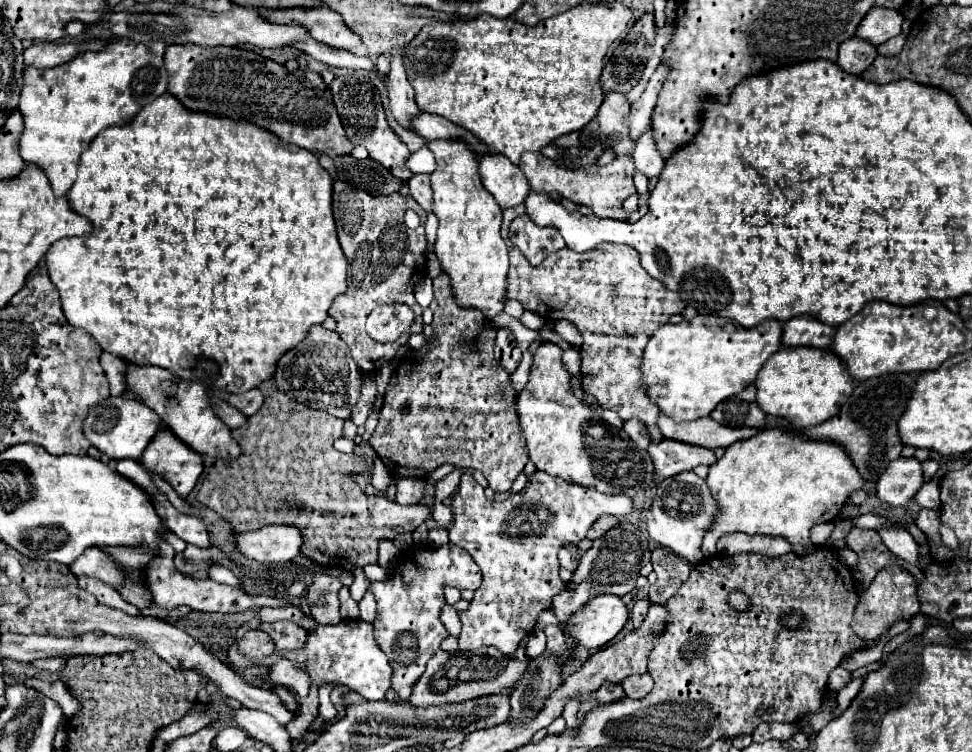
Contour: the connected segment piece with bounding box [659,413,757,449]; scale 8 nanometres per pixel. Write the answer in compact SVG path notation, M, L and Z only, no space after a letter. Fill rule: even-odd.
M659 413L659 429L663 437L683 441L683 443L693 443L701 447L729 447L735 441L747 439L755 435L757 429L731 429L725 425L719 425L711 417L699 417L695 421L681 421L675 423L671 421L669 415Z

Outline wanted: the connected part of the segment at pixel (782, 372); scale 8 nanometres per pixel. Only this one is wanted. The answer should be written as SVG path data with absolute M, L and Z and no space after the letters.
M781 347L759 371L755 379L757 403L767 415L783 417L799 429L819 425L847 401L855 389L855 379L847 373L847 365L829 349L815 347Z

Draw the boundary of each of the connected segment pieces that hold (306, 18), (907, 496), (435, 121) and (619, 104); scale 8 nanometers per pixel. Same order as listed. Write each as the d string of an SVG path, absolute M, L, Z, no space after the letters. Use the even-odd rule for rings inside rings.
M325 5L315 7L315 9L295 7L295 9L269 11L269 13L263 13L263 17L267 17L269 21L303 25L309 29L309 33L315 41L325 43L335 49L349 51L359 45L359 35L343 23L343 17L339 13L335 13L333 9L329 9Z
M899 457L891 461L883 477L877 481L877 497L889 505L907 505L923 483L921 461L915 457Z
M419 113L419 117L415 117L411 121L413 129L423 135L425 139L449 139L449 137L459 137L459 139L465 139L473 151L477 151L479 155L485 155L485 153L495 153L493 149L487 149L487 145L479 143L477 137L471 137L471 133L467 133L467 129L443 119L443 117L437 117L437 115L431 115L431 113Z
M611 91L605 95L605 101L597 113L601 133L611 141L621 141L617 155L631 153L633 149L633 139L629 137L629 111L631 103L625 99L625 95Z

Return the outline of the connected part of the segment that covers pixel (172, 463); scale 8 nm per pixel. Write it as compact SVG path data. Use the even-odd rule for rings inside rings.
M161 429L157 437L151 439L151 445L147 445L141 457L141 463L171 483L181 497L191 493L203 473L201 455L187 443L179 441L179 437L175 437L169 429Z

